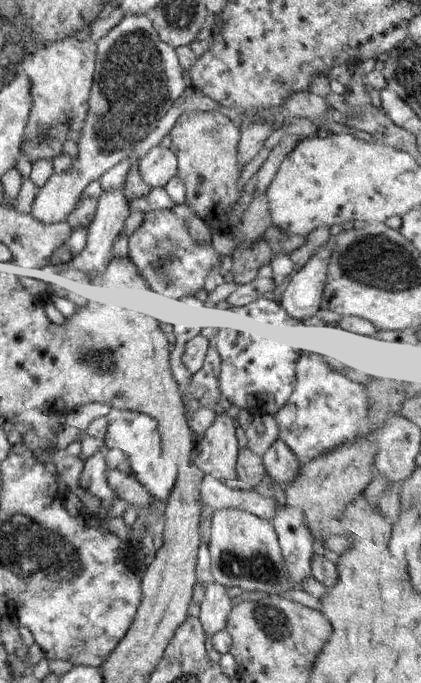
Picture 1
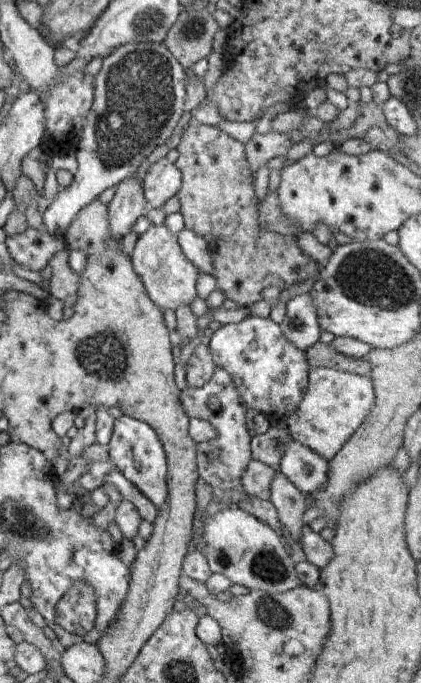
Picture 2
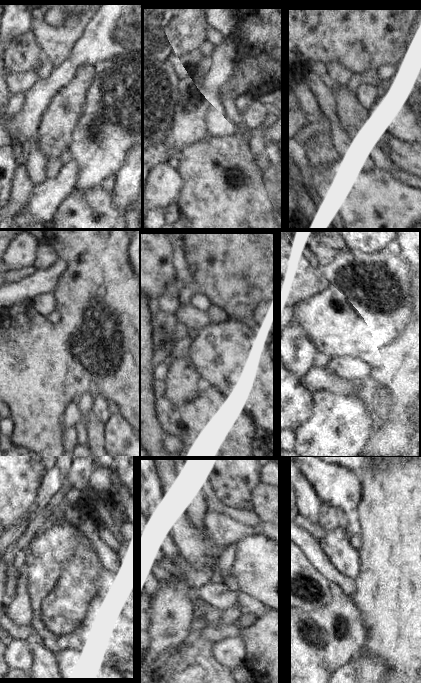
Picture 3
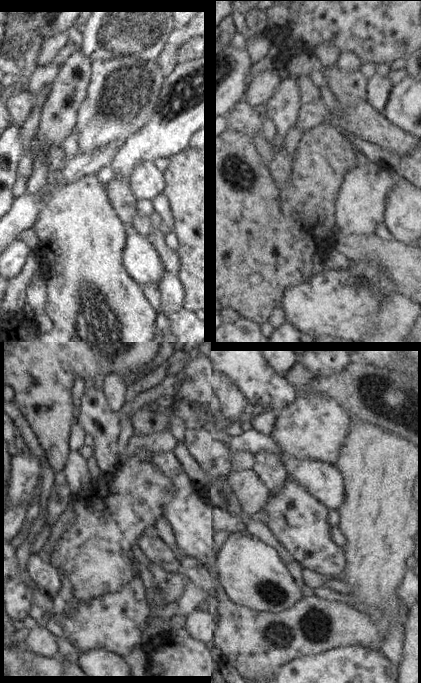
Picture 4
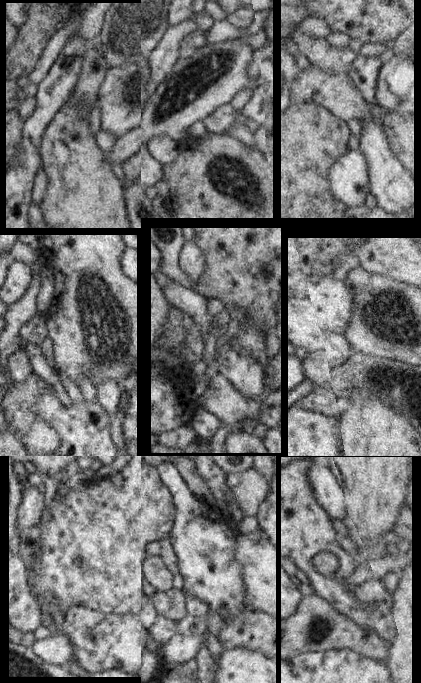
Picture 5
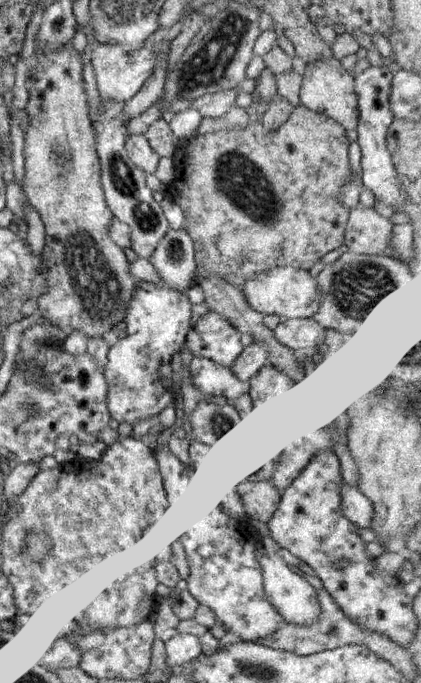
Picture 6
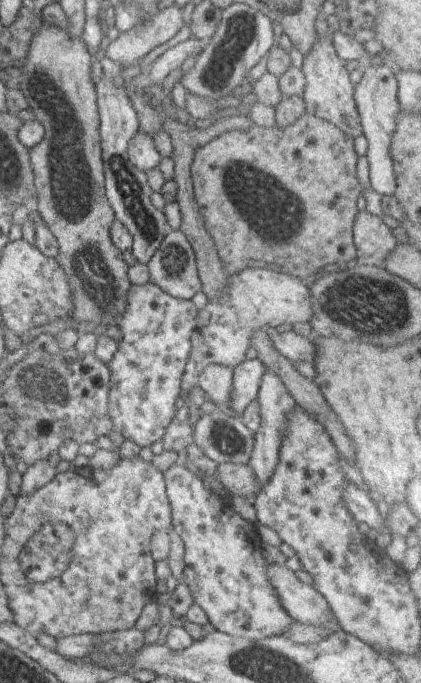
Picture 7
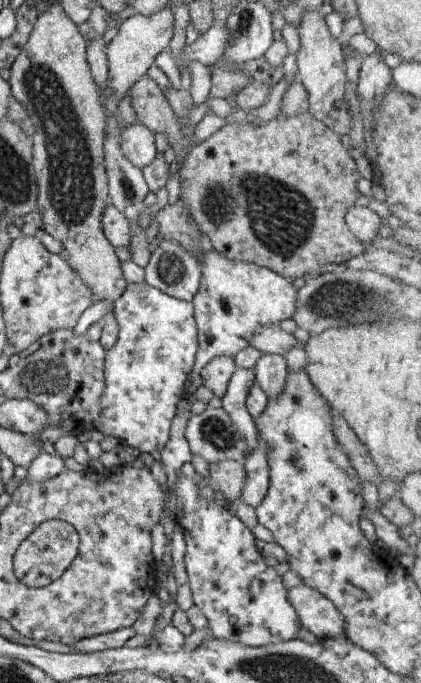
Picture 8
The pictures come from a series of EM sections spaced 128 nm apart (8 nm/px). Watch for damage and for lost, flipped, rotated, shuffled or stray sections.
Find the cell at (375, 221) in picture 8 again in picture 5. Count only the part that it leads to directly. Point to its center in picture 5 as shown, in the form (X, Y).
(386, 251)

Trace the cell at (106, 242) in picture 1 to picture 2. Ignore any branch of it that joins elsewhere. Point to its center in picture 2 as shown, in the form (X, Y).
(127, 206)

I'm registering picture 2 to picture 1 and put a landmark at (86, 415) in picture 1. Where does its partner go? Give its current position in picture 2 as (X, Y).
(94, 415)

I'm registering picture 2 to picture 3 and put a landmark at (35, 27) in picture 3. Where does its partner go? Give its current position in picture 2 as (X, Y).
(39, 24)

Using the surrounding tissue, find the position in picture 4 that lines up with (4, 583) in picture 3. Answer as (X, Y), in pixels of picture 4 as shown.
(20, 577)

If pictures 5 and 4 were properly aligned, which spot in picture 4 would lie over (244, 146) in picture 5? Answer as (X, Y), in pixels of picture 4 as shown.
(254, 146)

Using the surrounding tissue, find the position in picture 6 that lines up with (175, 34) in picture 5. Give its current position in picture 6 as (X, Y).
(175, 26)

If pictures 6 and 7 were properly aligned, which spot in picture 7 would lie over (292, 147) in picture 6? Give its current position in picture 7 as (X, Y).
(298, 155)

